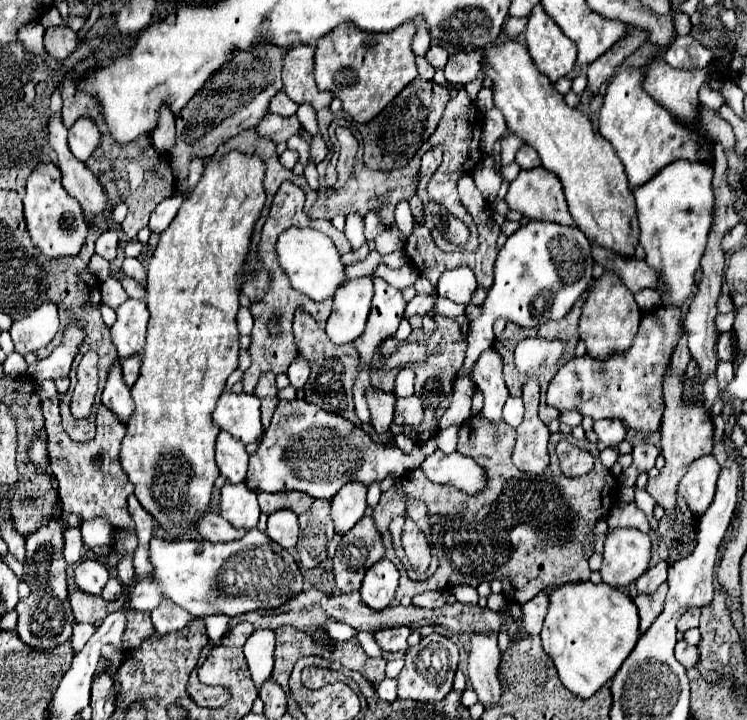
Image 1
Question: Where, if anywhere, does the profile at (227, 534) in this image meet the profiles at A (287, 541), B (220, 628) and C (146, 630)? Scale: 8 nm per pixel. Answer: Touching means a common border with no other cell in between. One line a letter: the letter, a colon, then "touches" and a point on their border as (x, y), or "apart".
A: apart
B: apart
C: apart

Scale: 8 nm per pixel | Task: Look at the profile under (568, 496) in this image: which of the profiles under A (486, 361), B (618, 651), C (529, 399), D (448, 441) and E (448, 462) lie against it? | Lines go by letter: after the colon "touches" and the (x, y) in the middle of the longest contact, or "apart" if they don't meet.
A: touches (489, 419)
B: touches (568, 581)
C: touches (518, 467)
D: touches (458, 437)
E: touches (456, 487)

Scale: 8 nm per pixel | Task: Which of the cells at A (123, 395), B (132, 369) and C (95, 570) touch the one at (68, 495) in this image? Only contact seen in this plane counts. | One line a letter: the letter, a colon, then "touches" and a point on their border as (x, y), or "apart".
A: touches (114, 413)
B: apart
C: apart

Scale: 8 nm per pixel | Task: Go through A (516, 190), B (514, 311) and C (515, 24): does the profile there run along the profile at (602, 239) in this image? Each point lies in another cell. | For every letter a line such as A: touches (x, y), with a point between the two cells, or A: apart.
A: touches (562, 190)
B: touches (583, 233)
C: touches (507, 38)

